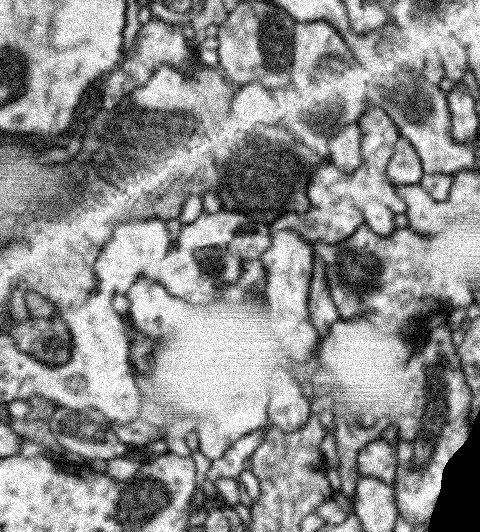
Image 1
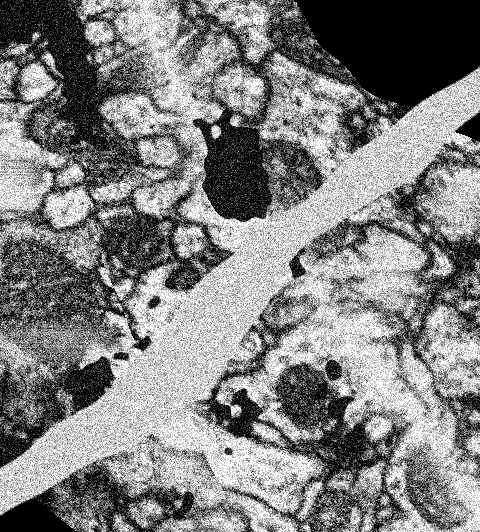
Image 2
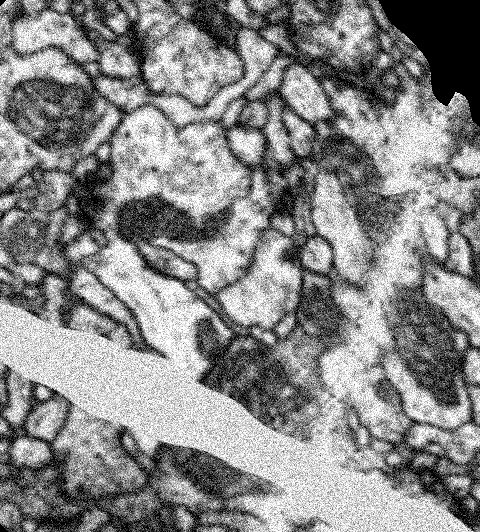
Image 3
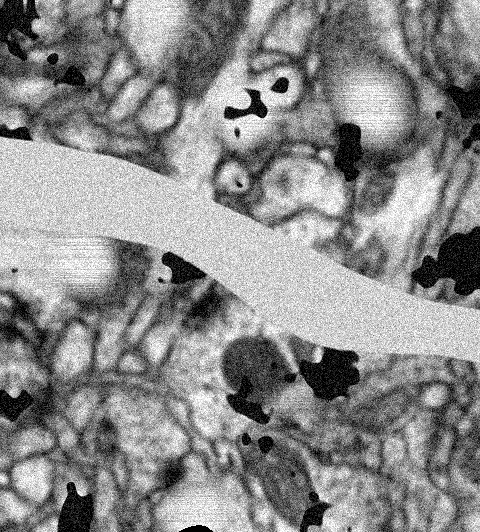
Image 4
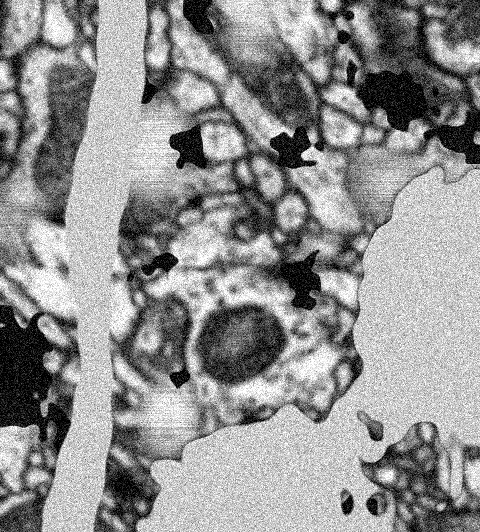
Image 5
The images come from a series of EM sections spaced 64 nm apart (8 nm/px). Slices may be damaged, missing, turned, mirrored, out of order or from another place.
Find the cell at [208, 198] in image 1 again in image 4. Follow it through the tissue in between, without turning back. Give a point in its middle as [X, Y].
[298, 148]

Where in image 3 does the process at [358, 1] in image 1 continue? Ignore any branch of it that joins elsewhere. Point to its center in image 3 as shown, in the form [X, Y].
[479, 370]

